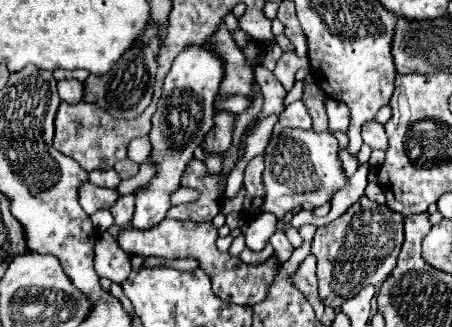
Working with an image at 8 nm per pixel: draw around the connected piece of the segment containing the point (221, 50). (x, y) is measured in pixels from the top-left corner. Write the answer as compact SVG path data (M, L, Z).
M221 22L215 34L205 42L205 46L223 60L223 80L219 96L247 96L253 102L253 66L247 62L243 50L235 44L225 22Z

